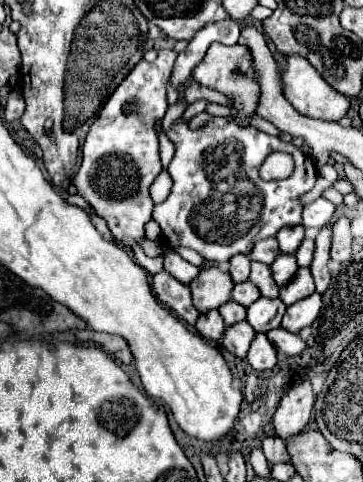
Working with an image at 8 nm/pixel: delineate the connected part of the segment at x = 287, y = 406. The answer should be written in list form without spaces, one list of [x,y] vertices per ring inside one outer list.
[[[300,381],[298,385],[290,387],[284,397],[278,403],[278,409],[274,413],[274,427],[276,435],[280,439],[288,439],[292,435],[298,435],[312,413],[312,405],[316,401],[316,395],[312,391],[310,381]]]

